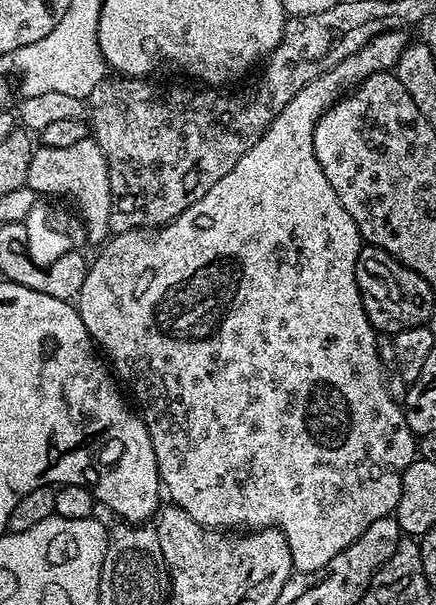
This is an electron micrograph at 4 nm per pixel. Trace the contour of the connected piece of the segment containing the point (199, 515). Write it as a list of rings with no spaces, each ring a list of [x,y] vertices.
[[[401,29],[384,31],[380,35],[373,37],[364,47],[360,47],[360,51],[348,55],[348,59],[340,59],[340,63],[336,63],[336,67],[332,67],[328,71],[324,71],[324,75],[312,79],[312,83],[308,83],[308,87],[304,87],[298,94],[292,95],[292,99],[288,99],[288,107],[284,107],[284,111],[280,111],[280,115],[276,115],[276,119],[272,119],[268,131],[264,131],[264,135],[260,135],[260,139],[256,144],[242,156],[240,163],[236,163],[236,167],[232,167],[232,171],[228,171],[228,175],[224,175],[224,179],[220,179],[220,183],[216,183],[216,187],[212,187],[203,197],[196,199],[196,203],[192,203],[192,207],[188,207],[188,211],[184,211],[176,219],[172,219],[165,227],[159,227],[153,231],[130,229],[126,233],[114,233],[99,248],[103,249],[99,251],[98,258],[95,261],[91,260],[89,262],[86,278],[84,279],[84,287],[80,287],[76,298],[76,308],[80,319],[84,323],[84,327],[90,332],[90,340],[94,342],[99,350],[106,349],[107,355],[114,360],[115,370],[113,369],[113,372],[117,374],[120,381],[120,376],[122,376],[123,382],[121,381],[121,384],[125,386],[128,393],[128,388],[130,388],[131,394],[129,393],[129,396],[132,398],[132,401],[132,396],[134,396],[135,402],[133,401],[133,404],[136,406],[142,422],[148,427],[148,435],[152,439],[152,451],[156,451],[158,480],[161,488],[165,492],[166,489],[170,492],[169,500],[188,515],[192,515],[192,519],[196,519],[196,523],[205,525],[206,528],[215,531],[229,530],[229,525],[246,525],[242,527],[249,527],[254,531],[263,527],[279,529],[286,536],[288,551],[292,551],[292,563],[295,570],[300,573],[320,571],[320,567],[327,565],[331,559],[336,559],[336,555],[340,554],[340,551],[343,551],[354,540],[359,539],[376,519],[391,516],[398,508],[398,500],[400,499],[400,491],[402,490],[402,472],[416,459],[416,435],[408,427],[403,406],[399,402],[394,401],[388,391],[384,380],[384,372],[382,373],[382,361],[378,358],[378,345],[376,343],[378,335],[376,330],[371,327],[370,320],[364,311],[363,303],[360,299],[359,288],[356,286],[356,259],[359,258],[359,252],[364,242],[359,234],[359,229],[356,227],[356,223],[352,220],[352,215],[348,215],[348,211],[344,211],[344,207],[340,203],[336,191],[332,191],[332,183],[328,183],[328,175],[324,175],[324,171],[316,159],[316,151],[314,150],[316,123],[321,119],[323,113],[347,91],[359,85],[364,79],[371,77],[372,74],[379,72],[380,67],[390,67],[398,62],[400,55],[405,51],[408,44],[406,35]]]

